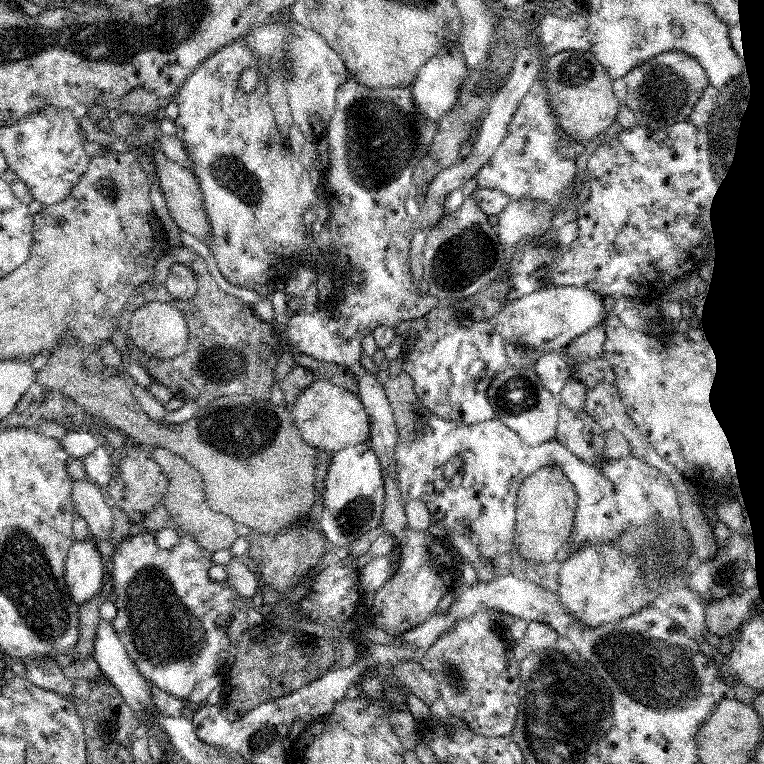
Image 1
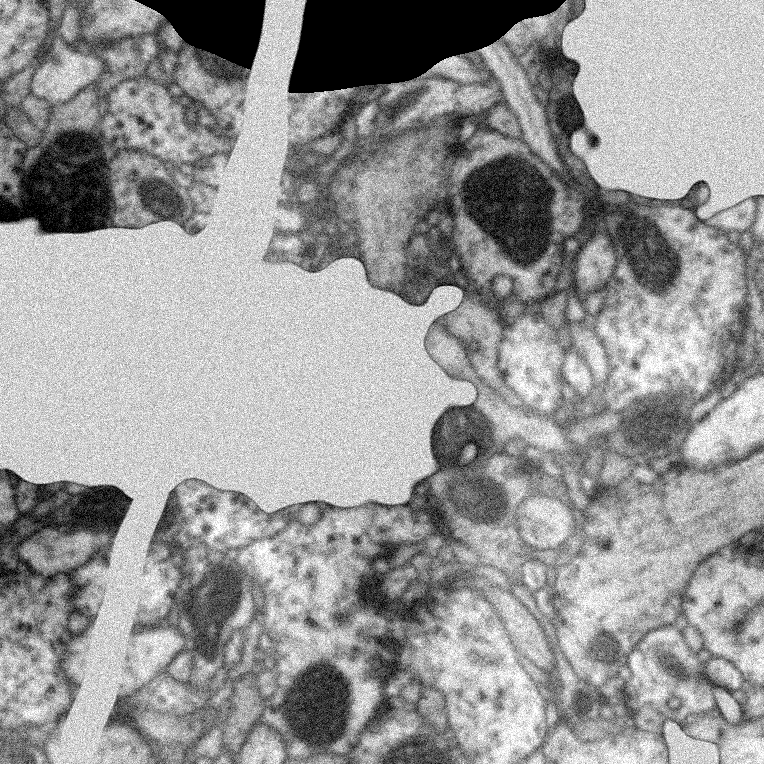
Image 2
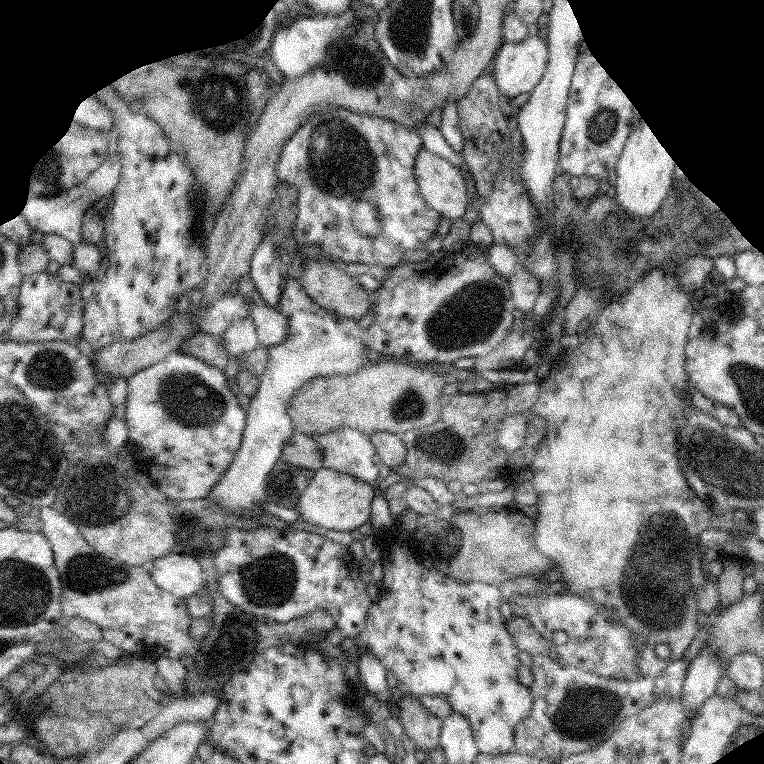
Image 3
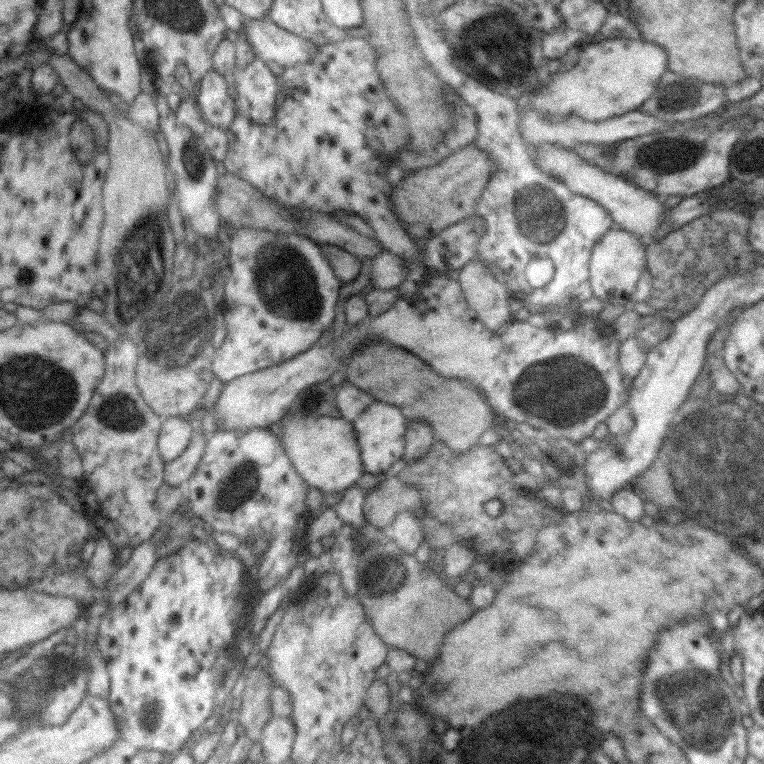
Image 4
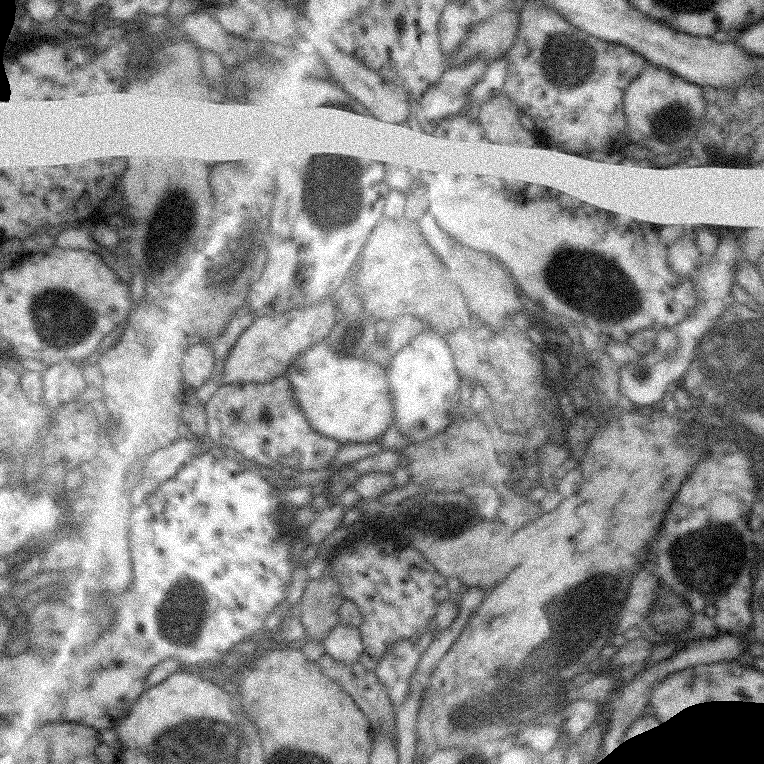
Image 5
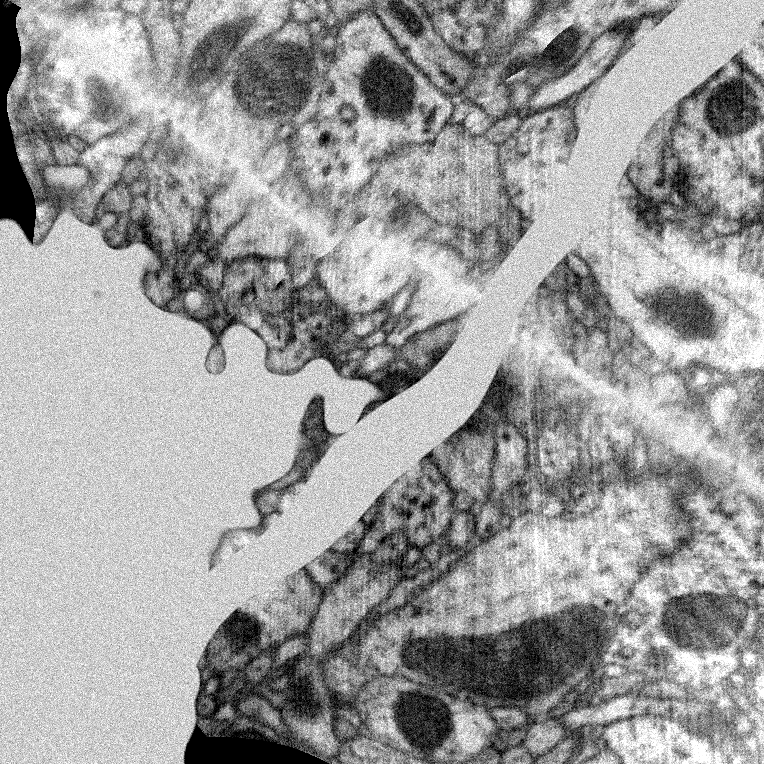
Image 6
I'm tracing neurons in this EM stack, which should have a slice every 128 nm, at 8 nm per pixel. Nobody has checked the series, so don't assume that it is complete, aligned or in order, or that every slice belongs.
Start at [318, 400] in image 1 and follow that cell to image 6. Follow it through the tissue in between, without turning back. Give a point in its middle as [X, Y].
[363, 250]

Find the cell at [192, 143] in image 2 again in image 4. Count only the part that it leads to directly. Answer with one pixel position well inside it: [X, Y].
[213, 98]

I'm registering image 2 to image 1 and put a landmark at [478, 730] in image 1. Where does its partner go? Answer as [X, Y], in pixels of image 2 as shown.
[141, 161]

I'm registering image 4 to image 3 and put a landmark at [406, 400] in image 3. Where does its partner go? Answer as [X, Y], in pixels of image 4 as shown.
[461, 423]

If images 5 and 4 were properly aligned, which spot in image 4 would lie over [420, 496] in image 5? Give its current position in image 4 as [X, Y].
[363, 540]

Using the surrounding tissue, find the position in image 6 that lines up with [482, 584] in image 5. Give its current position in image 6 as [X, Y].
[487, 522]

